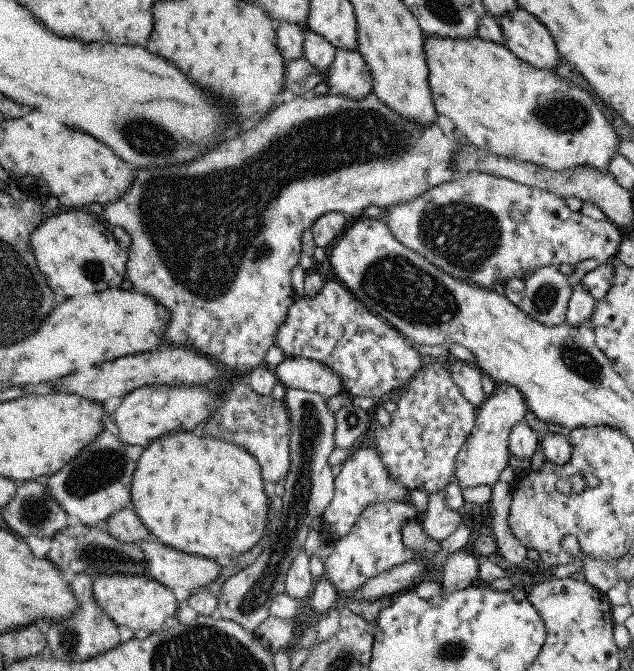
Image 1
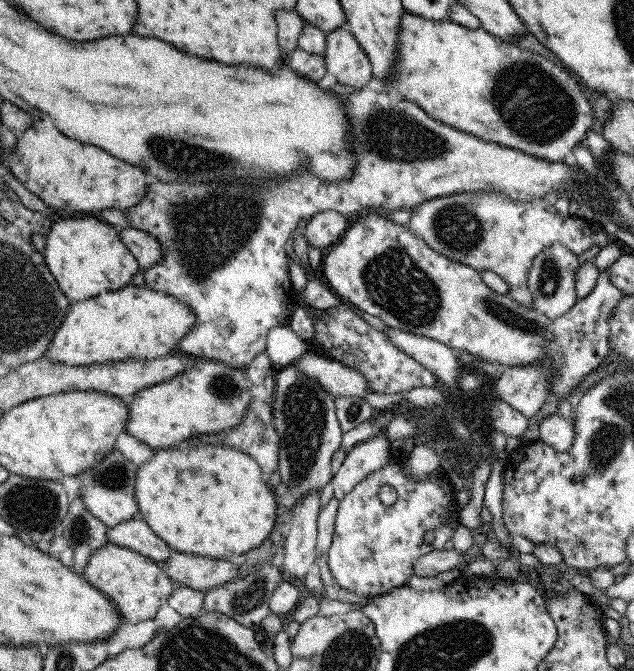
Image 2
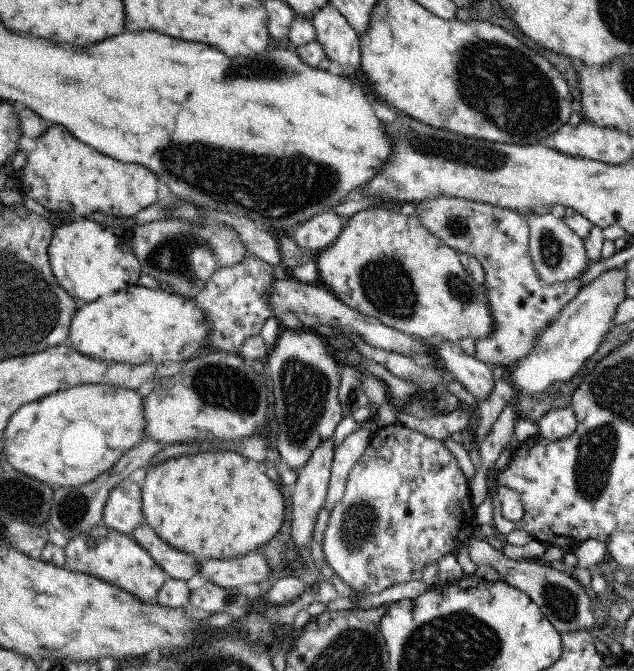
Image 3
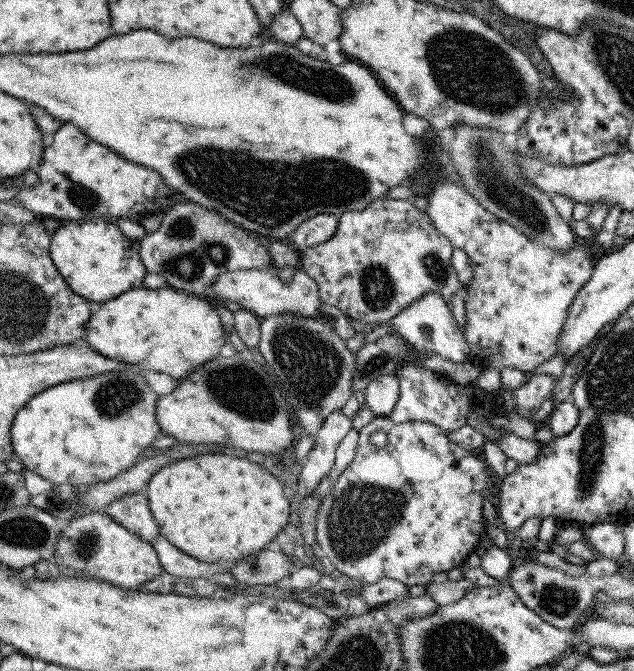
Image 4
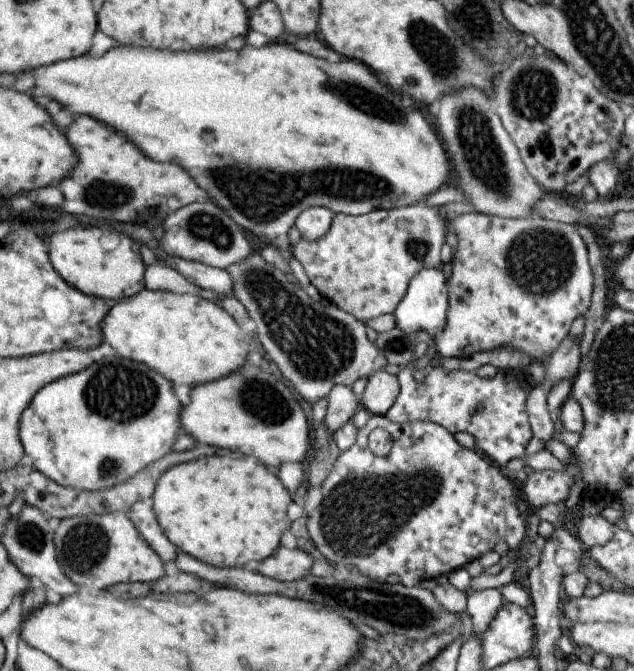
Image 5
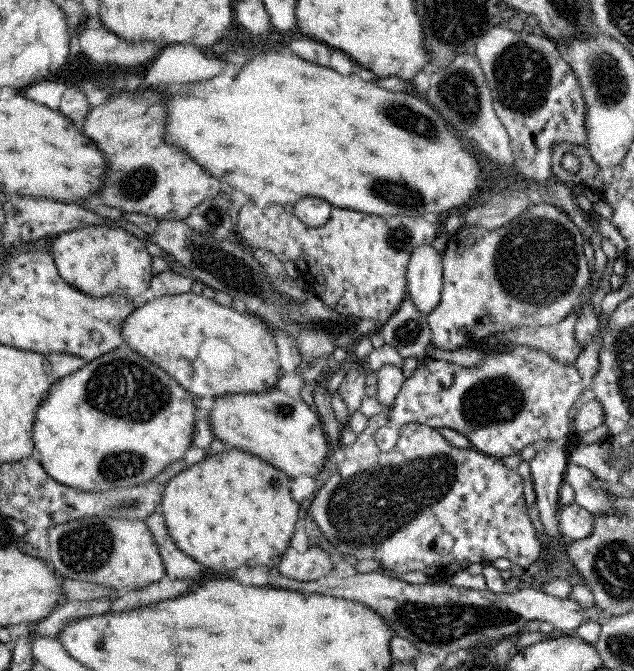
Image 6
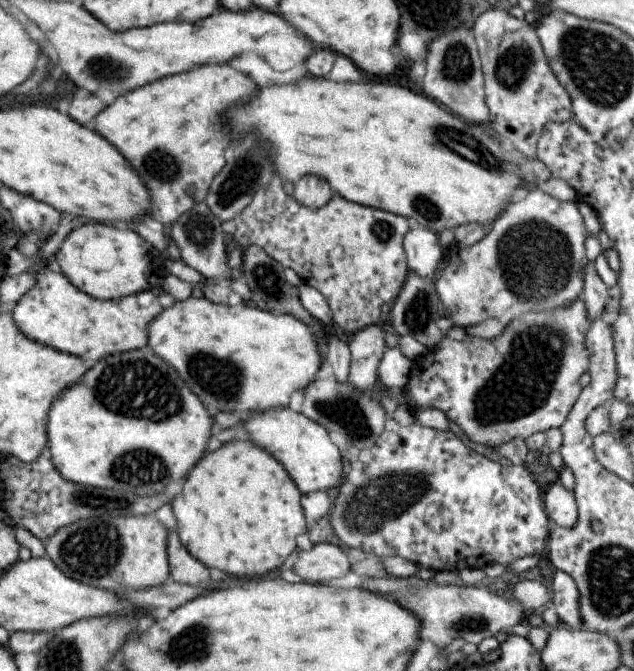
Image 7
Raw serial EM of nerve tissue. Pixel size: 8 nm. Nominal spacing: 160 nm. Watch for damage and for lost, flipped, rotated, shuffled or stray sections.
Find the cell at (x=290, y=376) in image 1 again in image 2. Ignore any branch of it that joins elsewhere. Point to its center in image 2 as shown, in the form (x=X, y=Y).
(x=338, y=380)

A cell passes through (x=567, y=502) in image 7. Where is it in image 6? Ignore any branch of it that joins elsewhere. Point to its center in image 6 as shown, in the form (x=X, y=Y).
(x=574, y=523)

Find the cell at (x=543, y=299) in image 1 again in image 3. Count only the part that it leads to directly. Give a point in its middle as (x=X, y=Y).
(x=559, y=255)

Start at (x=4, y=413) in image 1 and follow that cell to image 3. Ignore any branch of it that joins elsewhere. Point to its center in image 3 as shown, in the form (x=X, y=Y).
(x=69, y=439)

